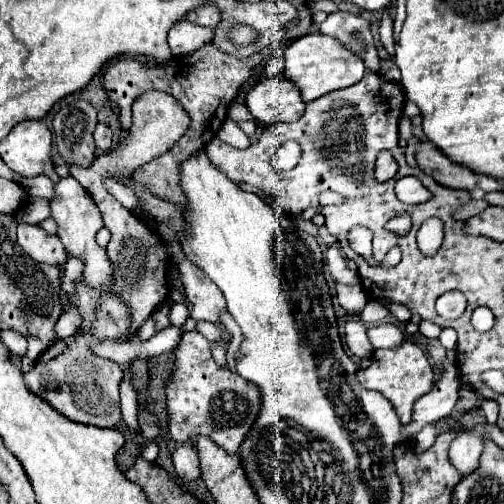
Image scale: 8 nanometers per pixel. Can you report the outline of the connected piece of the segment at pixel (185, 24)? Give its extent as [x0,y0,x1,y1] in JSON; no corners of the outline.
[171,17,213,55]

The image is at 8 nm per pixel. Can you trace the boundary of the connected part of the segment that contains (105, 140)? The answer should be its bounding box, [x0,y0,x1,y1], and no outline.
[93,123,113,151]

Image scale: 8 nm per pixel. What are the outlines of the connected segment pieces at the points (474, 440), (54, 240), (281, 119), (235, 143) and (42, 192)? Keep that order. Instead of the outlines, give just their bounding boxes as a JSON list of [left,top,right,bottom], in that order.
[[449,423,495,475],[17,225,67,265],[245,75,305,125],[217,121,251,149],[19,175,53,199]]

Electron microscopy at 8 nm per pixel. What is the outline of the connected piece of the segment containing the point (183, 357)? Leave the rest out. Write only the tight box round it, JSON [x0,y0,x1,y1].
[167,331,259,453]

